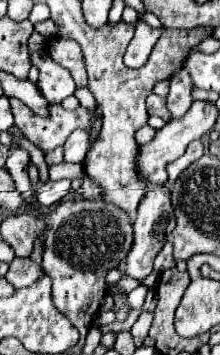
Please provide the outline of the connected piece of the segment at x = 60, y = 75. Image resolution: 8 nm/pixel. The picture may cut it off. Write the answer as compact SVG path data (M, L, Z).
M46 50L34 52L30 60L40 70L36 84L48 102L62 102L64 98L74 94L76 84L72 76L68 76L68 72L64 72L64 68L60 68L60 64L56 64Z

